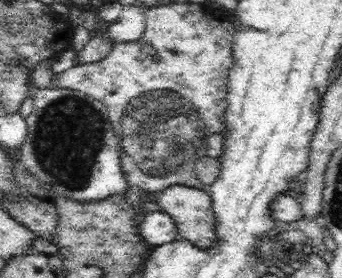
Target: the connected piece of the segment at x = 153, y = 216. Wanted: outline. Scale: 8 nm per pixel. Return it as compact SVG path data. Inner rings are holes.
M163 211L143 213L139 218L138 232L149 245L155 247L174 242L179 238L174 220Z

